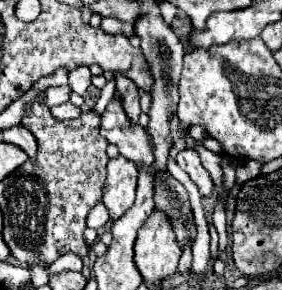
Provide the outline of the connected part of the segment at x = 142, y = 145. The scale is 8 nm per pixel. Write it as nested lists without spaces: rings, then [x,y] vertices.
[[[116,98],[108,102],[106,112],[102,114],[100,134],[110,144],[118,146],[124,158],[130,158],[138,164],[148,164],[154,160],[150,152],[150,136],[146,136],[146,130],[140,124],[130,124],[128,116],[122,112],[122,104],[118,104]]]

